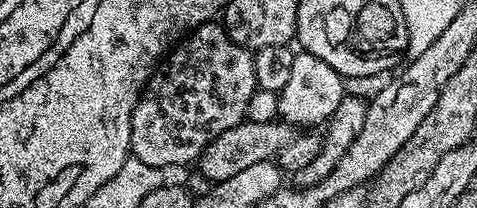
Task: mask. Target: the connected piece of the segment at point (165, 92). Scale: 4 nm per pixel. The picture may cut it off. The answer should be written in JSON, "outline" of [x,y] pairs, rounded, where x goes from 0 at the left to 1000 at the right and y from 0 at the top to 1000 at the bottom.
{"outline":[[[465,111],[419,115],[333,293],[310,375],[308,413],[279,529],[273,745],[312,798],[344,817],[400,788],[415,750],[419,764],[447,663],[472,644],[472,625],[488,625],[488,606],[518,572],[522,471],[530,471],[537,428],[532,293],[535,274],[520,236],[486,202]]]}

